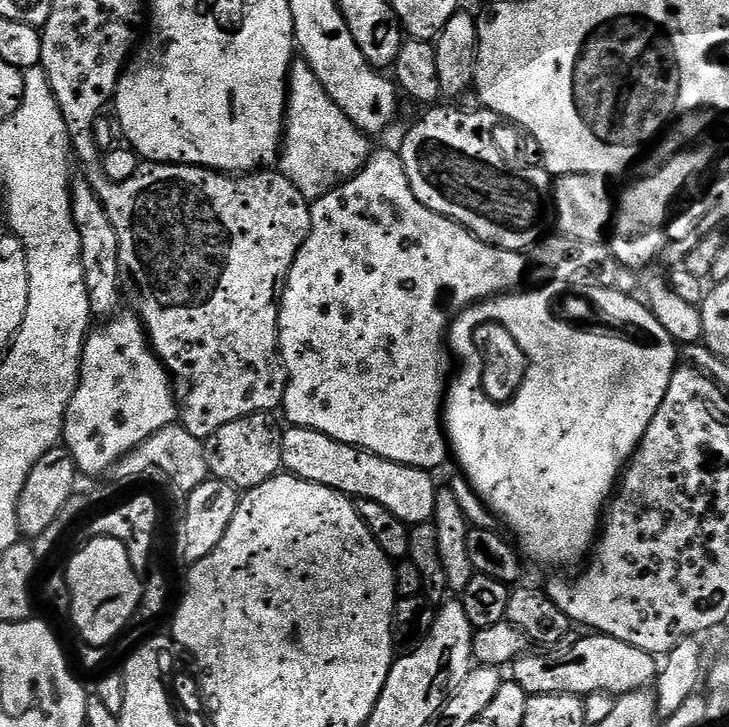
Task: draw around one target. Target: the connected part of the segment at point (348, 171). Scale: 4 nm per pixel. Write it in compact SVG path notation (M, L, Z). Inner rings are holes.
M296 62L292 65L292 71L288 73L288 106L284 118L284 138L282 147L278 153L278 168L294 186L310 202L317 200L322 194L326 194L337 184L349 180L363 168L370 155L368 148L369 137L360 132L346 118L346 114L326 94L322 82L310 70L310 66L303 62Z

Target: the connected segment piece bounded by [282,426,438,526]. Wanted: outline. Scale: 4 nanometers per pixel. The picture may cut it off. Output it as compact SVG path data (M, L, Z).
M288 426L283 429L283 471L300 480L309 480L343 492L349 498L369 500L386 506L390 514L402 518L407 524L427 524L436 515L438 484L432 481L431 471L402 466L386 458L378 458L361 448L338 442L313 428Z

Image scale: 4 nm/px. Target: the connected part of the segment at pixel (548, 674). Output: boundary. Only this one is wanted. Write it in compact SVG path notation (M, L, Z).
M599 634L584 635L588 636L574 641L565 652L556 653L556 650L552 650L549 656L527 654L518 657L510 665L510 679L518 682L528 697L570 694L581 698L599 692L619 698L647 689L657 679L658 660L655 660L652 652L618 642L618 638Z

